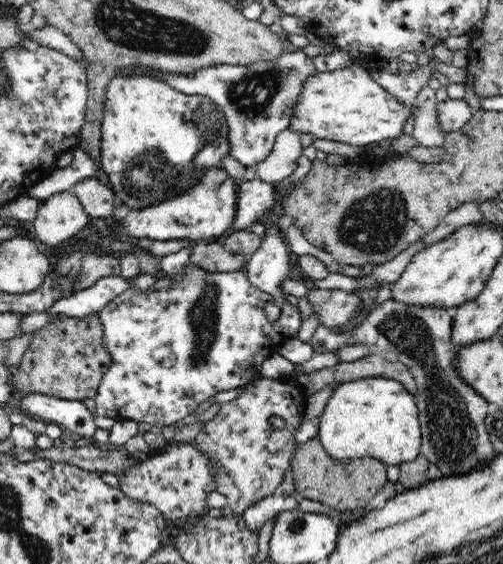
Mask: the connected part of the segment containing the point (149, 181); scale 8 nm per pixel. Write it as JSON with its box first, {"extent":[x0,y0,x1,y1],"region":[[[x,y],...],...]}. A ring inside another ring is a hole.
{"extent":[100,76,231,210],"region":[[[114,76],[105,91],[100,143],[100,169],[108,177],[113,194],[119,203],[127,204],[131,210],[141,210],[159,202],[165,202],[181,193],[187,193],[197,185],[199,171],[193,161],[183,165],[171,165],[159,155],[159,147],[165,147],[165,119],[183,118],[195,123],[202,147],[215,143],[225,135],[227,155],[231,154],[227,139],[227,123],[223,111],[211,98],[197,94],[185,94],[165,81],[151,80],[145,76]]]}

